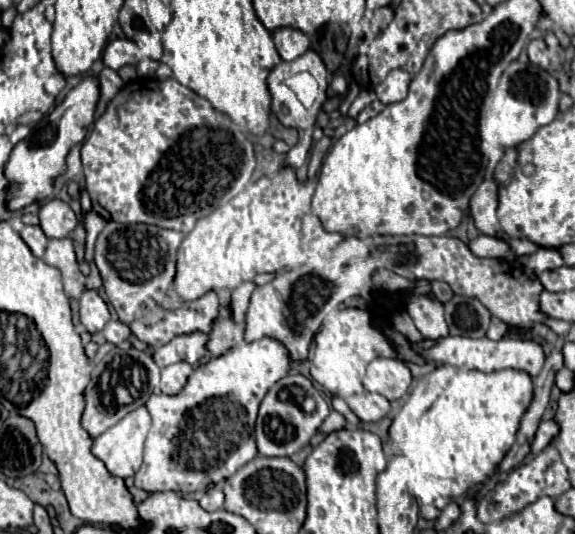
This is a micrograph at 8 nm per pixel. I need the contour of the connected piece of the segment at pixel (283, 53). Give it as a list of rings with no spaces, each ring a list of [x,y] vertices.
[[[280,28],[272,34],[272,38],[282,60],[294,60],[310,48],[310,38],[294,28]]]

